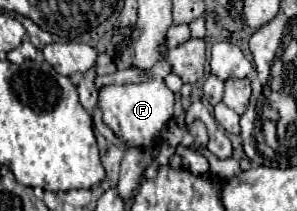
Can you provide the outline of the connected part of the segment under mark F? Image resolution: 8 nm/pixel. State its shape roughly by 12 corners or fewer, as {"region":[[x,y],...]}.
{"region":[[167,56],[139,84],[99,92],[103,122],[129,146],[153,148],[173,116]]}

